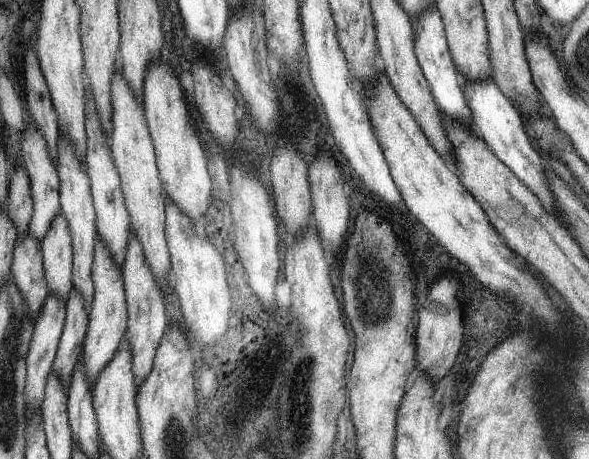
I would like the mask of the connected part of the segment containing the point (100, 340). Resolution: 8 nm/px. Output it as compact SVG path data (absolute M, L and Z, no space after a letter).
M102 240L96 242L94 269L92 270L92 282L95 282L94 300L89 310L89 326L83 344L81 356L82 368L86 368L86 378L90 384L94 384L100 376L100 372L115 358L116 350L119 350L120 342L127 332L127 294L122 278L122 270L112 260L112 254L104 246Z

